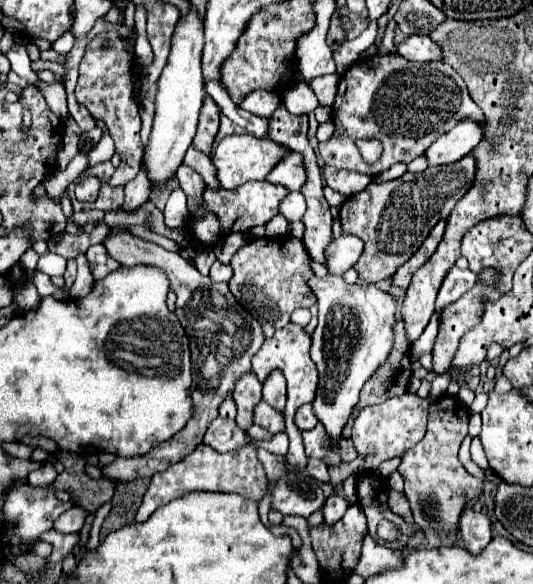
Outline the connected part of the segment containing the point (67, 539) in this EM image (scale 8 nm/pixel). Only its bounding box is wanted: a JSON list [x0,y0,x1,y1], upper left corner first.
[40,530,80,564]

